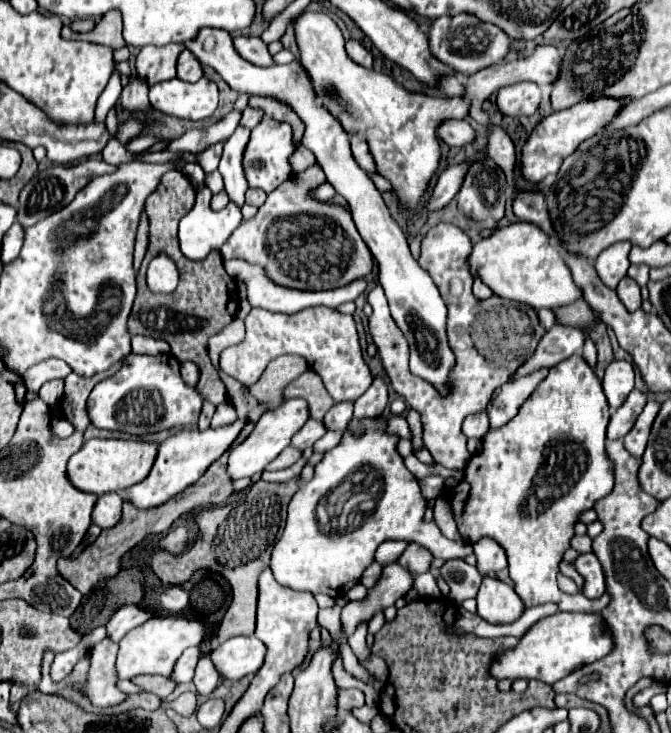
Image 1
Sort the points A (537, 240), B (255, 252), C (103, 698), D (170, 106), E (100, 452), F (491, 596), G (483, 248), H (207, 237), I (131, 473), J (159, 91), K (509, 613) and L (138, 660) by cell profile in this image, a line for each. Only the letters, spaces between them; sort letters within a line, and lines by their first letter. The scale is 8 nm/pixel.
A G
B
C
D J
E I
F K
H
L

